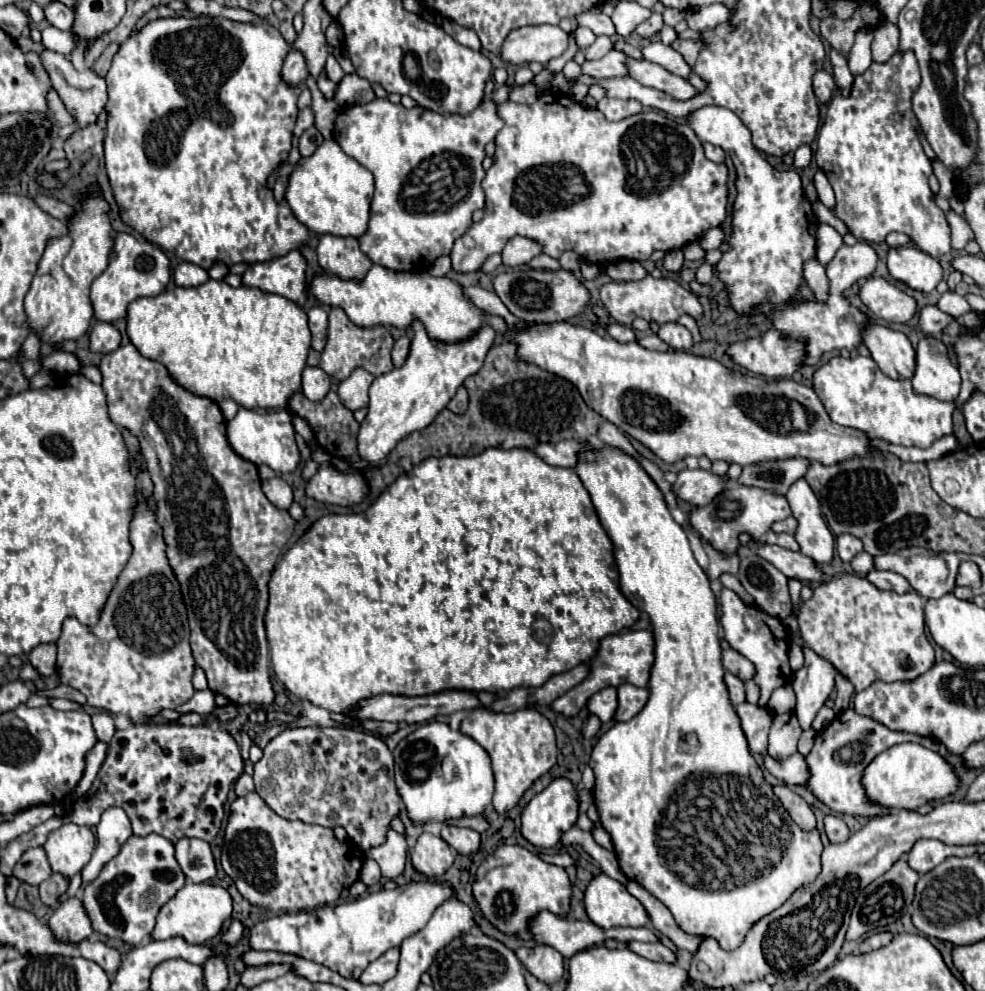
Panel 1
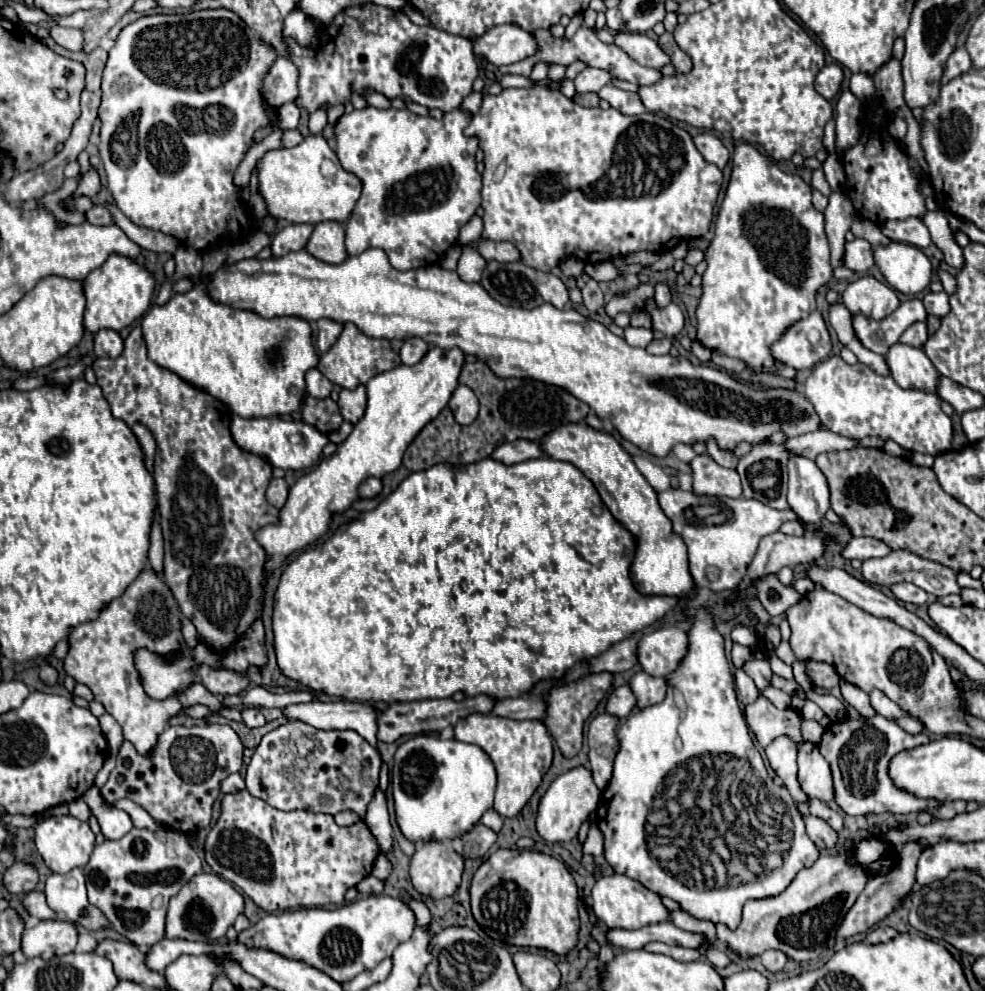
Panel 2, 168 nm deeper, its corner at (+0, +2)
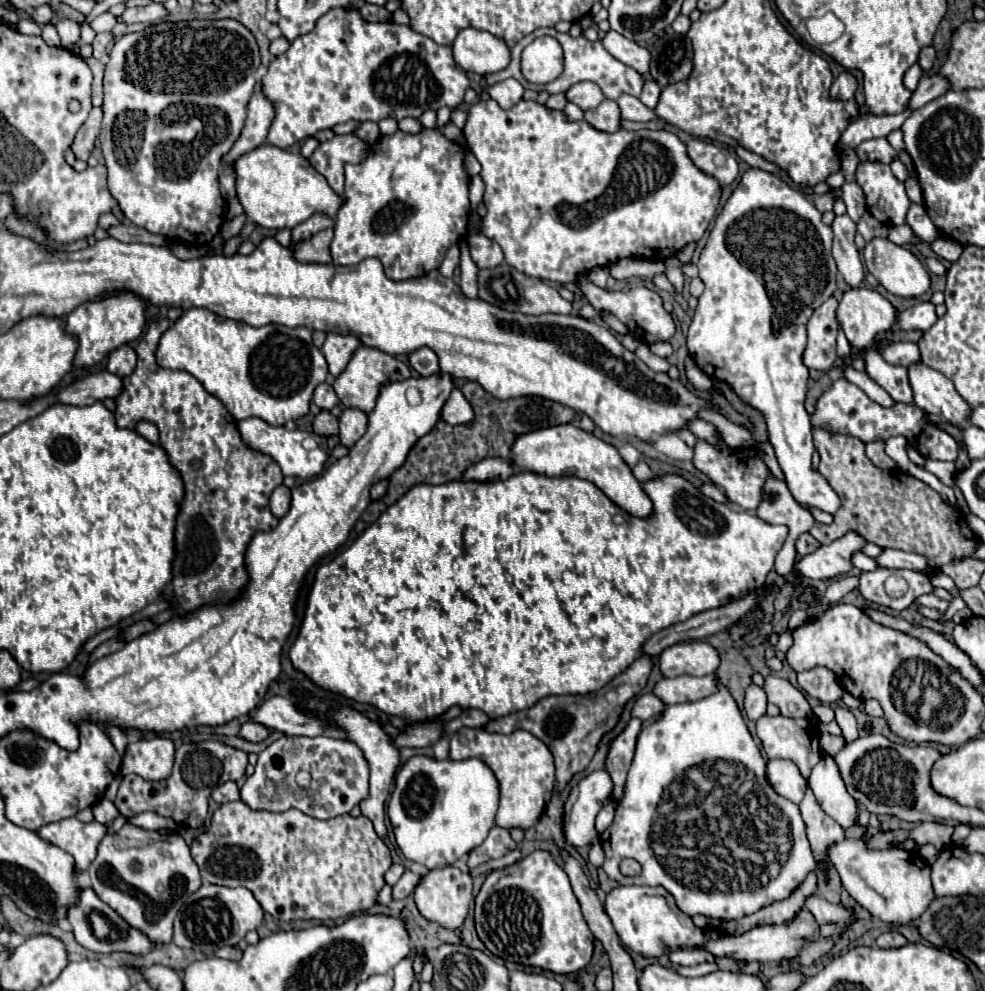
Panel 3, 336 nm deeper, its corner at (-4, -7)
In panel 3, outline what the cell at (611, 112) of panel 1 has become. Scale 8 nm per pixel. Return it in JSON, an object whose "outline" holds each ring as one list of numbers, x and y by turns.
{"outline":[[621,95,617,99,619,111,621,111,621,119,629,119,629,121,639,121,639,123,649,123,653,121,657,115,653,109,649,109,647,105,643,105,637,97,633,95]]}

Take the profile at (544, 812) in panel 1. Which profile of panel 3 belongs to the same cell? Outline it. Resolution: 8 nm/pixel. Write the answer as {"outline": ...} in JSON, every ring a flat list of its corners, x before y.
{"outline":[[593,771,587,777,583,777,571,791,569,797,563,805,563,835,565,841,569,845,575,847,583,847,583,845,591,845,597,839,597,831,595,831,595,815,601,811,601,807,611,799,609,791,613,789,613,783,609,779,607,771]]}

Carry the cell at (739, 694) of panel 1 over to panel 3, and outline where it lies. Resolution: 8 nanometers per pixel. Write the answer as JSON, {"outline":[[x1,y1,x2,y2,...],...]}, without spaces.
{"outline":[[751,683,745,691,745,713,747,713,747,717,751,721,757,721,761,715,765,715,765,707,767,707,765,691]]}

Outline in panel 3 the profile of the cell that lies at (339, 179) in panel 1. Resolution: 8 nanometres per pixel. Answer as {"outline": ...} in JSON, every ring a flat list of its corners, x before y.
{"outline":[[261,145,245,155,241,155,235,163,237,173,237,195,245,213,267,229,293,229,295,225,309,219,313,213,323,213,335,219,337,211,345,203,341,195,337,195,327,179,313,169,313,165,301,155,293,151,285,151,273,145]]}

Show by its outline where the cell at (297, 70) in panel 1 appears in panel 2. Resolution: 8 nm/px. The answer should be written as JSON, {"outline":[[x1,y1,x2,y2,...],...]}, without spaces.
{"outline":[[277,58,269,68,269,74,263,78,261,96,271,110,277,110,285,102,297,98,297,68,289,58]]}

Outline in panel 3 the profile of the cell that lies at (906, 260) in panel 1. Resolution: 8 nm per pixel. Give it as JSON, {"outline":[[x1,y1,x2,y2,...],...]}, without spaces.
{"outline":[[875,237,875,239,867,241,867,245,863,249,863,263,865,263,865,269,893,295,913,299,913,297,921,297,931,287,929,271,925,269,925,265,909,249,899,247,899,245,891,243,889,239]]}

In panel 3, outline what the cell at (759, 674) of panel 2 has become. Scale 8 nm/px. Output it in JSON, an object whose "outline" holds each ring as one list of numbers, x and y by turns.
{"outline":[[769,675,765,677,765,685,763,691,767,693,769,703,775,703,781,709,781,715,785,717,809,717,809,703,805,699,805,695,795,689,789,681,777,677,777,675]]}

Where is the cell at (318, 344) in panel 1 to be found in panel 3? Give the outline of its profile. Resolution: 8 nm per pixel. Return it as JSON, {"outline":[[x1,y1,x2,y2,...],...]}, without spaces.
{"outline":[[327,333,327,339,321,347,327,365,329,365,329,373,333,377,337,377,343,369,345,363,349,363,353,351,361,345,361,341,353,335,337,335,337,333]]}

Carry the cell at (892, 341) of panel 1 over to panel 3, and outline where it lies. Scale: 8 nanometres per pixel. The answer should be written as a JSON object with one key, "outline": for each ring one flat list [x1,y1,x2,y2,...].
{"outline":[[913,363,907,371,917,407,925,413,937,413,953,425,967,419,969,405,957,395,953,383,943,373,927,367,925,363]]}

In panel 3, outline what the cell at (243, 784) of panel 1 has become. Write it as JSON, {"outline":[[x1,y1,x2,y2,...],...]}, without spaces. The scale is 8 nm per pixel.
{"outline":[[227,781,223,785,219,785,213,795,211,795,217,803,227,803,227,801,239,801,241,795,239,795,239,787,235,781]]}

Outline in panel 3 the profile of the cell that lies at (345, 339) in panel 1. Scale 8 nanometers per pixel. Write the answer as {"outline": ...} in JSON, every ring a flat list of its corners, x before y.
{"outline":[[361,345,355,349,351,361,347,363,347,367,341,371,341,375,335,377,333,381,333,389,339,397,339,401,343,403,343,407,357,407,365,413,369,413,373,409,373,403,377,399,377,391,385,385,385,383,391,383,391,381,405,381,411,377,411,371,409,367,395,359,393,355,387,355,379,349,373,349,373,347,367,347,367,345]]}

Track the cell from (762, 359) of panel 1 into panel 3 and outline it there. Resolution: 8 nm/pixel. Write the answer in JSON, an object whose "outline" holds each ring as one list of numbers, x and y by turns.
{"outline":[[827,299,817,307,807,323,807,347,803,351,803,365,815,371,829,371,837,363,837,301]]}

